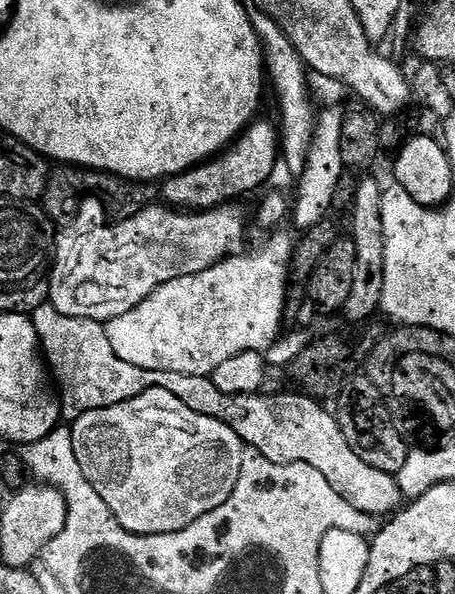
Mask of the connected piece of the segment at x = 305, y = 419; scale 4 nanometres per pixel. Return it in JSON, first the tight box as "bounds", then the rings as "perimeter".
{"bounds":[33,304,405,515],"perimeter":[[[49,304],[38,306],[33,311],[33,321],[42,357],[57,387],[64,419],[74,420],[90,410],[109,408],[113,404],[133,400],[153,388],[161,388],[165,392],[173,392],[173,396],[177,396],[185,408],[193,408],[193,412],[201,412],[201,416],[229,424],[229,428],[233,428],[233,432],[237,432],[243,441],[244,447],[256,450],[265,456],[265,460],[273,460],[273,464],[300,462],[309,464],[309,468],[317,468],[317,472],[321,472],[321,476],[325,476],[332,488],[349,500],[349,504],[353,504],[360,515],[390,515],[398,511],[404,501],[405,495],[396,475],[386,474],[365,464],[365,460],[361,460],[361,456],[349,448],[349,440],[345,440],[341,432],[339,419],[314,397],[302,392],[229,396],[221,392],[217,384],[213,384],[210,376],[202,378],[181,372],[157,372],[137,368],[137,364],[121,360],[121,356],[113,352],[113,344],[109,344],[104,323],[65,316]]]}

